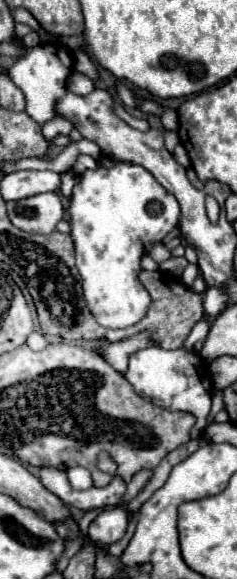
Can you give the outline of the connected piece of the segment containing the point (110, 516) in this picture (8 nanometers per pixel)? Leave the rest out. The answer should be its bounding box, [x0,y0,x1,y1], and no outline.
[89,506,127,546]

